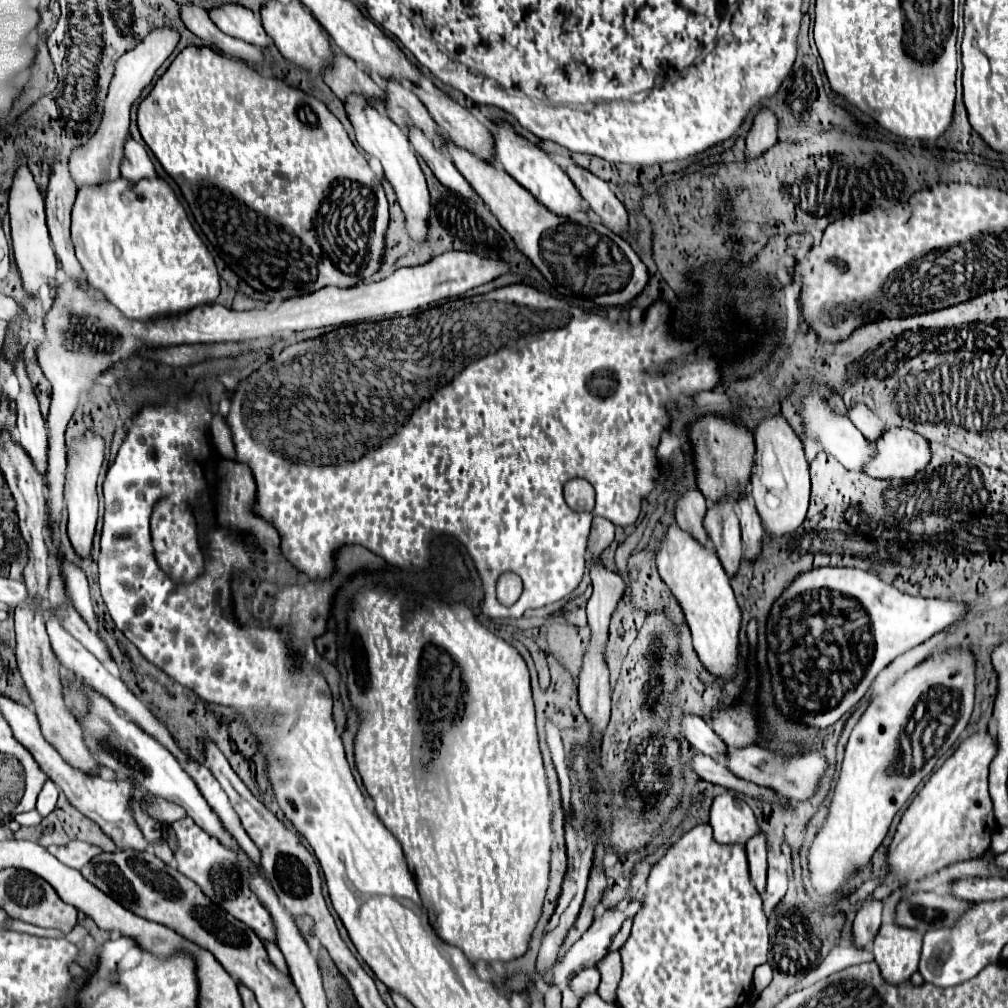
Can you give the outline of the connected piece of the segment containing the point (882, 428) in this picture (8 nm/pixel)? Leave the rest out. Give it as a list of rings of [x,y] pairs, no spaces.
[[[856,404],[854,408],[848,410],[848,418],[852,420],[852,424],[870,440],[880,438],[886,432],[886,424],[864,404]]]

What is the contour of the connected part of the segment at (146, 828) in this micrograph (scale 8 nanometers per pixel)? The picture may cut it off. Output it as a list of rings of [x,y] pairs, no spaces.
[[[134,798],[132,802],[132,808],[134,808],[134,818],[138,822],[138,826],[142,828],[142,834],[146,834],[150,846],[154,846],[156,840],[162,838],[162,832],[160,832],[160,824],[156,820],[152,820],[150,816],[146,816],[142,810],[140,810],[140,798]]]

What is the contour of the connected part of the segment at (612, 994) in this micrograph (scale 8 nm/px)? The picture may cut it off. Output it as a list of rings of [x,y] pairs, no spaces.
[[[620,950],[608,952],[598,964],[598,970],[602,974],[602,982],[598,988],[598,994],[606,1000],[606,1002],[616,1002],[616,988],[622,976],[622,960],[620,960]]]

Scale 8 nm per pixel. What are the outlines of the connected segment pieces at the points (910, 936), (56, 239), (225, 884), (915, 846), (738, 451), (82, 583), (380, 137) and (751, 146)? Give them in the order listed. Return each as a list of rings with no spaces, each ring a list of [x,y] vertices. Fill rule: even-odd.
[[[882,924],[872,942],[874,960],[878,962],[882,976],[892,984],[908,980],[918,970],[920,950],[922,934],[898,924]]]
[[[68,162],[52,164],[50,182],[46,188],[46,220],[54,252],[65,272],[79,284],[86,283],[86,276],[74,256],[70,240],[70,210],[76,198],[76,186],[68,172]]]
[[[188,816],[182,818],[182,820],[172,822],[172,830],[174,830],[176,840],[178,840],[178,850],[174,854],[176,856],[176,862],[178,862],[178,872],[182,872],[184,876],[188,876],[190,880],[194,880],[202,888],[204,896],[210,902],[214,902],[224,912],[232,914],[236,920],[240,920],[246,926],[250,926],[260,940],[268,940],[268,942],[278,944],[274,920],[272,920],[268,908],[254,894],[254,890],[250,886],[248,866],[238,860],[236,852],[230,850],[230,848],[226,848],[216,836],[204,832]],[[240,864],[242,864],[242,872],[240,872]]]
[[[976,732],[960,742],[950,758],[930,776],[902,814],[888,850],[888,868],[906,882],[928,876],[942,866],[980,856],[990,848],[996,818],[988,794],[988,766],[996,756],[996,740],[990,732]]]
[[[716,416],[700,418],[692,430],[690,440],[696,452],[696,466],[698,466],[698,488],[704,494],[708,506],[714,506],[734,494],[746,494],[746,484],[750,482],[752,468],[754,468],[754,438],[752,434],[734,422]]]
[[[64,566],[64,580],[66,580],[66,590],[68,596],[74,604],[74,608],[82,614],[82,618],[86,618],[88,626],[96,630],[96,620],[94,620],[94,610],[92,610],[92,600],[90,600],[90,590],[88,590],[88,582],[84,572],[78,566]]]
[[[350,94],[344,102],[346,108],[346,116],[350,120],[350,124],[354,126],[356,132],[356,140],[358,144],[370,154],[370,156],[378,156],[378,160],[382,162],[384,174],[388,178],[388,182],[392,184],[398,202],[406,214],[406,226],[410,232],[410,238],[414,242],[424,240],[426,236],[426,220],[428,220],[428,212],[430,212],[430,194],[426,188],[426,180],[424,174],[420,170],[420,164],[414,156],[414,150],[410,148],[408,136],[386,116],[382,114],[374,104],[370,104],[370,100],[366,96],[360,94]]]
[[[760,108],[754,116],[754,124],[746,136],[746,152],[750,158],[760,156],[772,148],[778,140],[778,118],[772,110]]]

